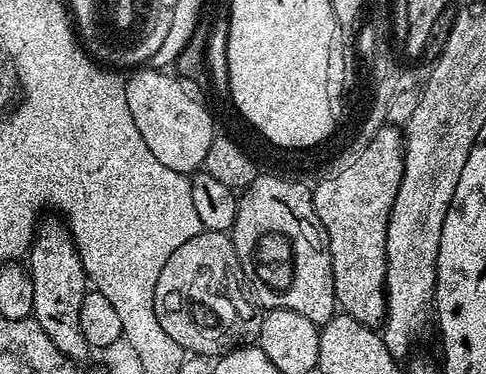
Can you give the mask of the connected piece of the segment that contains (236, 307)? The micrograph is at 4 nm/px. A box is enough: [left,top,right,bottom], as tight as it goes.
[153,231,261,357]

